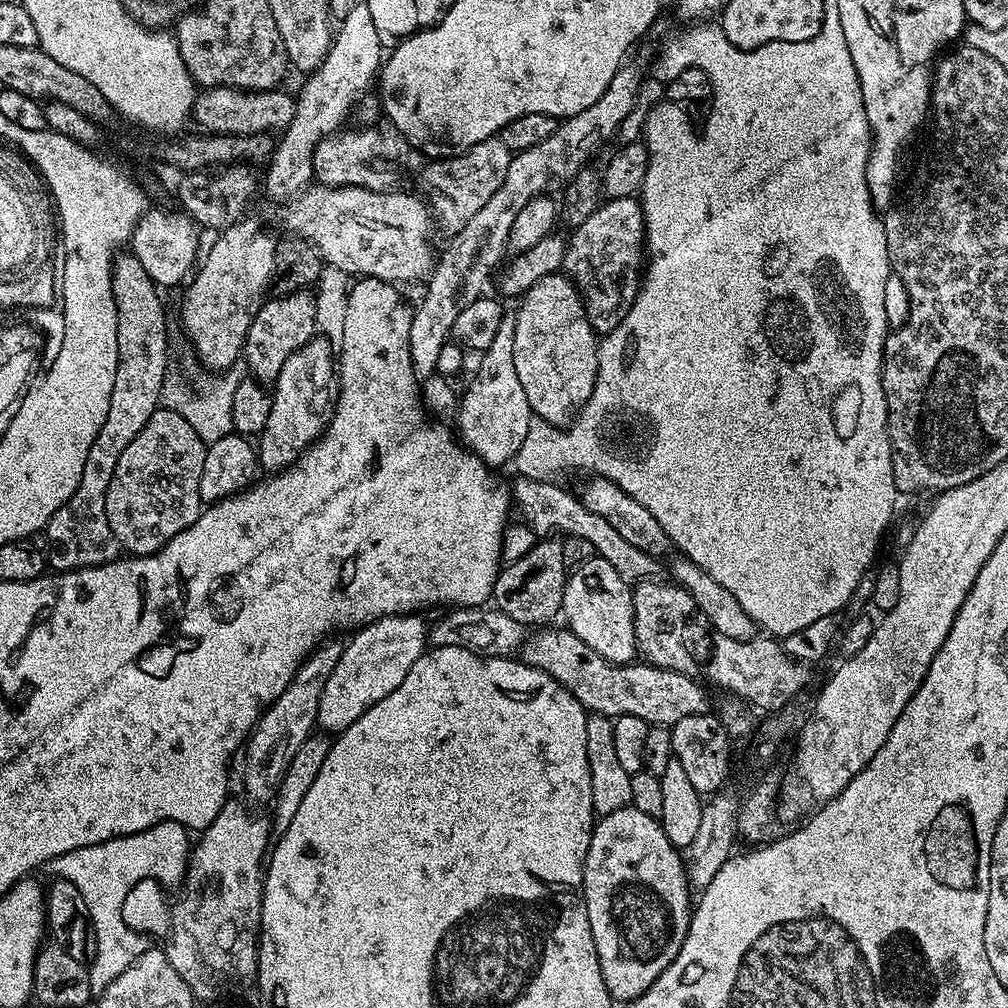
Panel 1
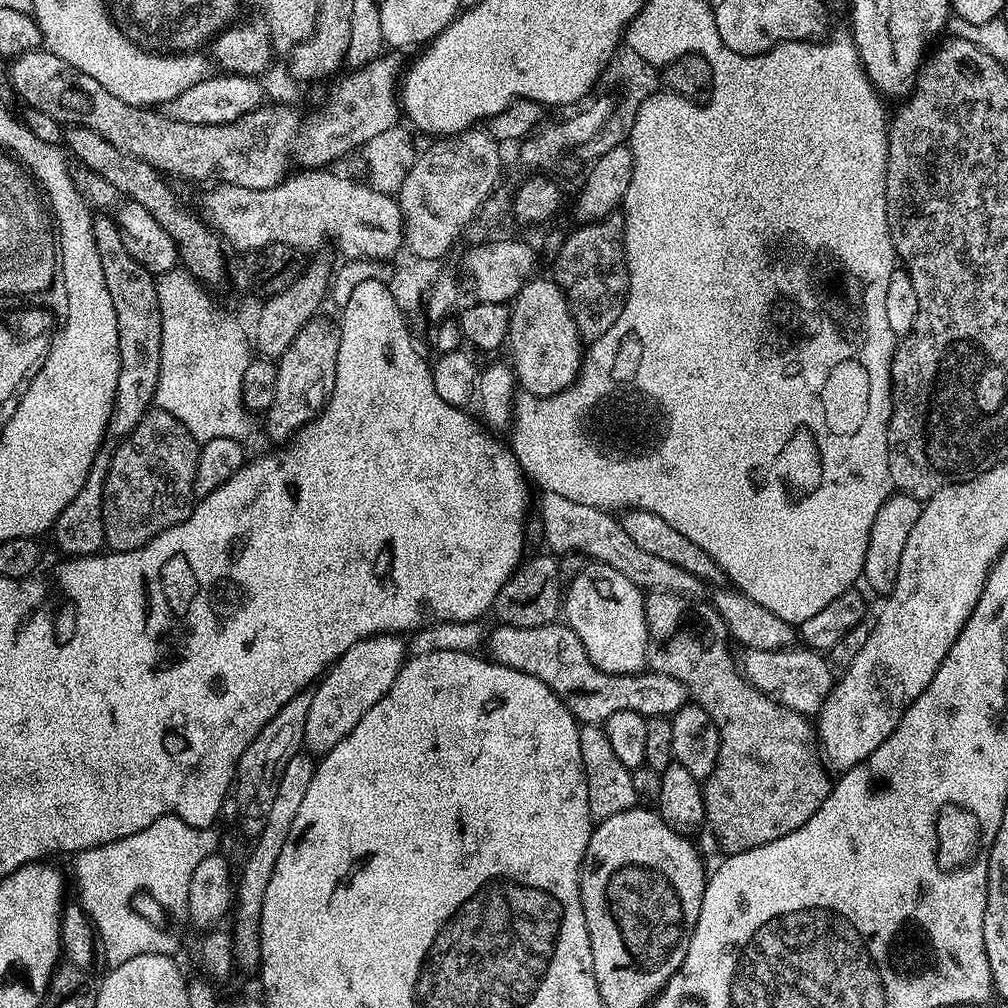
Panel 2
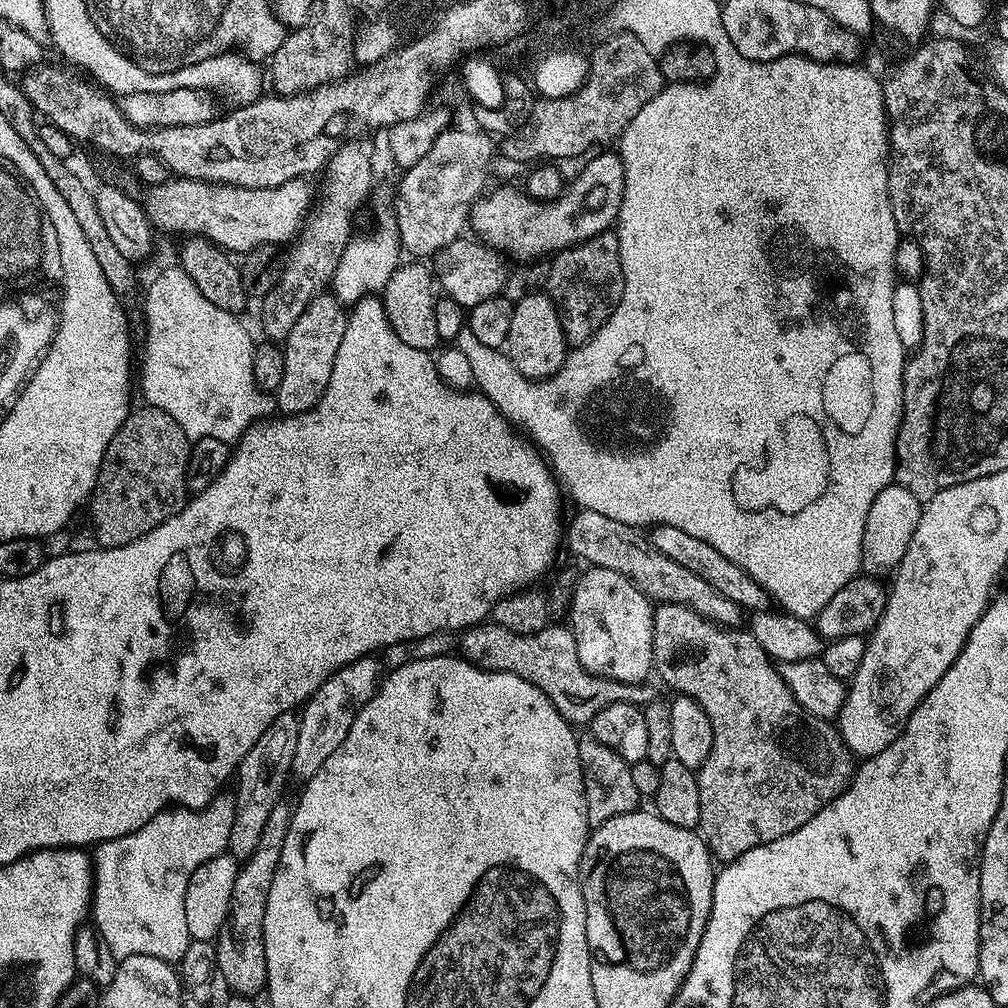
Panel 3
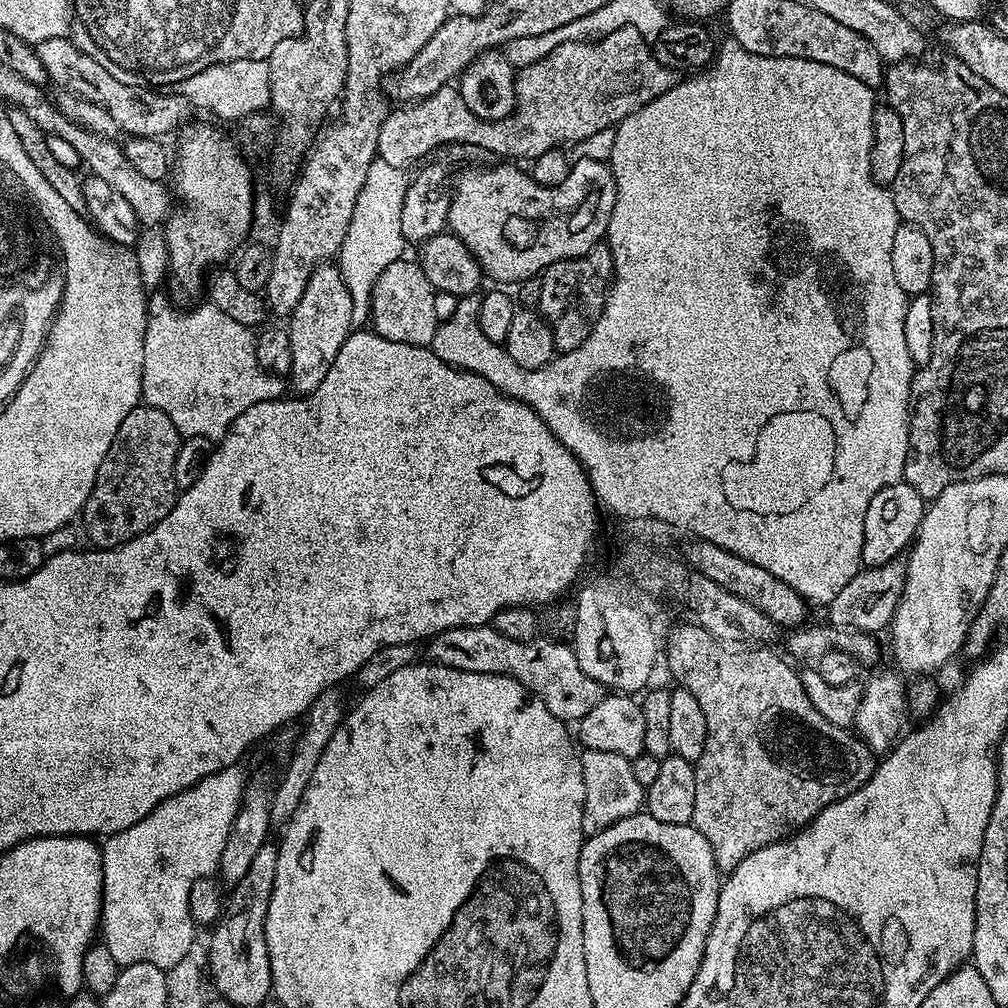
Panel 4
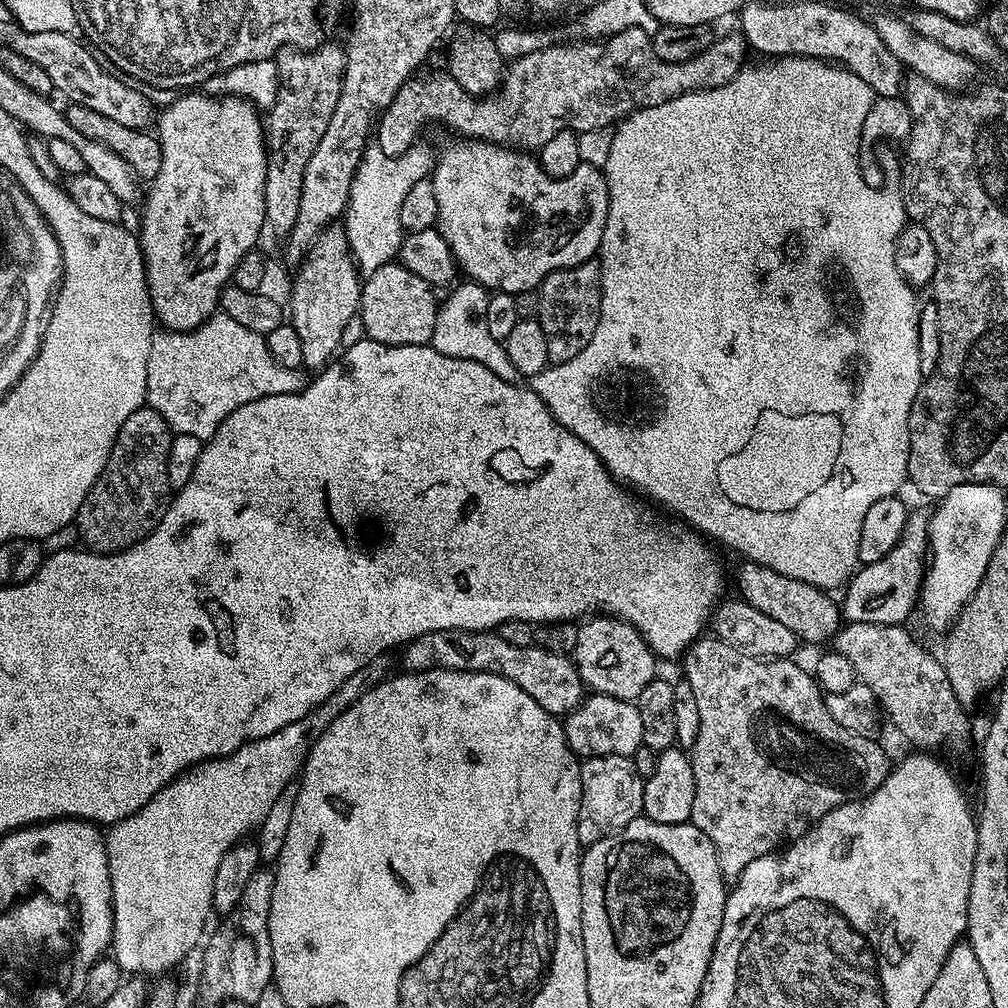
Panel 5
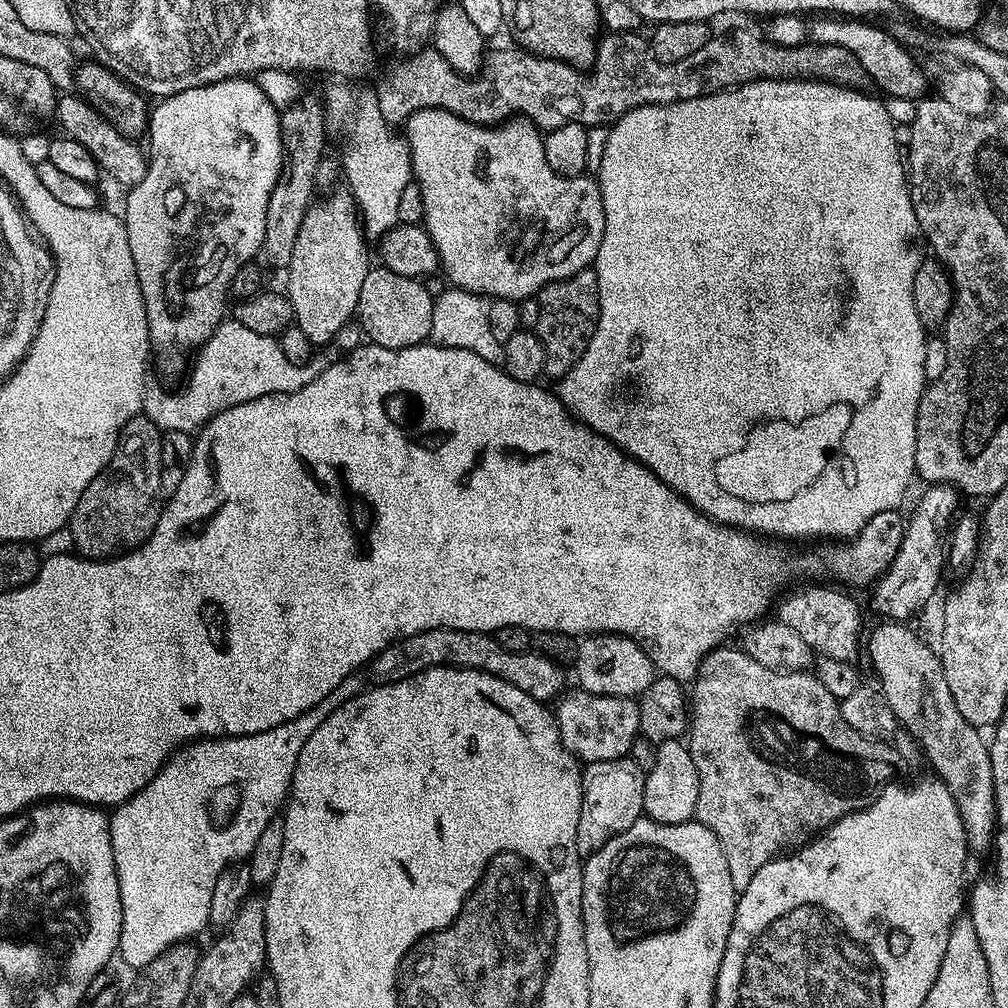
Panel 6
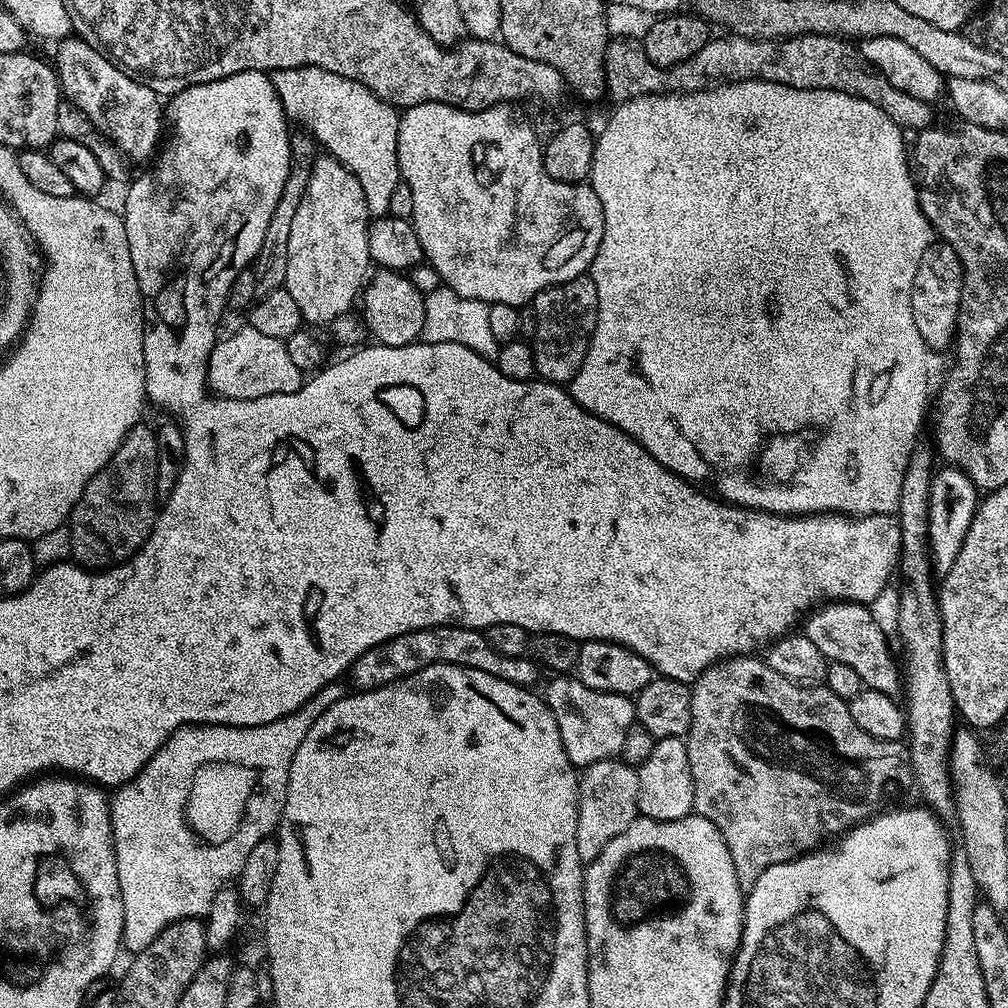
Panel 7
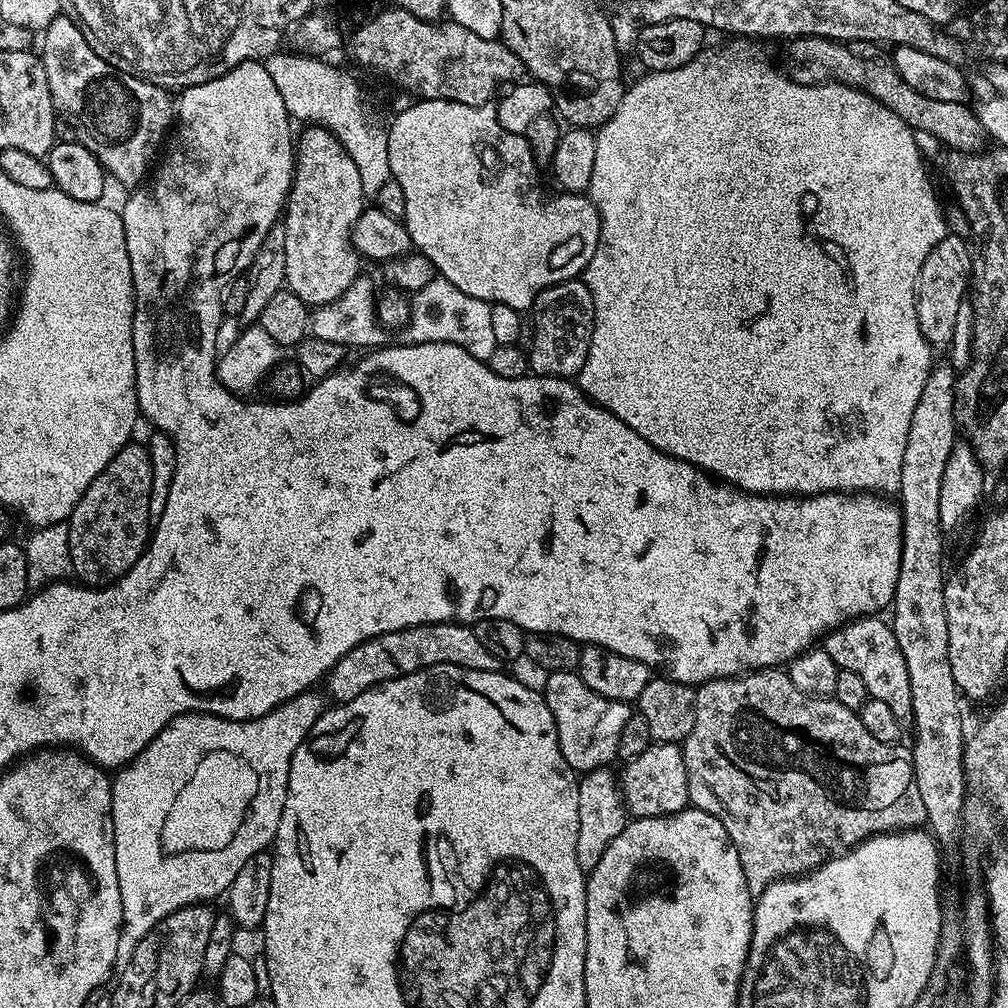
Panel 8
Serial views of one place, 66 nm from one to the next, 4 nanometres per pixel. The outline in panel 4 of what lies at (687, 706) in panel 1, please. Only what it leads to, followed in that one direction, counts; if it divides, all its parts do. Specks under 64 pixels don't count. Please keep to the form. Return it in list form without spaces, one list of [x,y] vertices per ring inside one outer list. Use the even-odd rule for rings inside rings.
[[[490,626],[479,628],[447,628],[427,641],[427,659],[433,664],[450,666],[454,670],[466,670],[474,674],[509,676],[534,695],[554,714],[565,722],[578,722],[598,706],[606,695],[603,684],[594,682],[582,666],[578,666],[576,651],[571,643],[562,640],[537,638],[530,642],[514,642],[514,638],[502,638],[498,630]]]

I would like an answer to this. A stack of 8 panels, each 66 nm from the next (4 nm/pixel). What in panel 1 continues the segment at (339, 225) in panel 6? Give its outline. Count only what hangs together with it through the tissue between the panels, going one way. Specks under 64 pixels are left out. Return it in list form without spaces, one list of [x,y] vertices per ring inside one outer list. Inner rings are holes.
[[[317,334],[286,358],[274,382],[270,418],[258,437],[259,467],[269,473],[289,468],[328,427],[338,397],[338,360],[327,337]]]

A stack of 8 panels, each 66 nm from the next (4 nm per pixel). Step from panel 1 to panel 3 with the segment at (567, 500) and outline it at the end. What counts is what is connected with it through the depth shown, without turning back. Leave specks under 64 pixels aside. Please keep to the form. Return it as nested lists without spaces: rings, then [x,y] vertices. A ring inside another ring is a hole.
[[[580,510],[577,516],[566,524],[566,548],[569,548],[580,560],[585,560],[585,565],[594,568],[614,570],[614,574],[622,574],[632,583],[642,595],[653,602],[660,604],[681,604],[690,610],[694,610],[702,618],[714,621],[721,628],[735,629],[742,615],[739,604],[730,602],[722,594],[698,578],[686,566],[678,566],[666,554],[653,548],[647,539],[640,537],[641,533],[622,522],[614,522],[614,518],[606,518],[606,514],[598,514],[594,510]],[[736,624],[736,625],[735,625]]]

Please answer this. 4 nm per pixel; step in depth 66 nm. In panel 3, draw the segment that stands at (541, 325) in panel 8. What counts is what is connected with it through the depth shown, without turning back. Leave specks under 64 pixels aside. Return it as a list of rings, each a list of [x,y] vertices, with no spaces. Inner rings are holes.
[[[609,230],[602,234],[594,234],[594,238],[586,238],[586,242],[563,248],[561,252],[551,257],[549,282],[546,287],[549,298],[558,310],[558,318],[562,322],[564,337],[569,345],[585,344],[592,335],[608,321],[608,315],[616,309],[620,295],[624,289],[624,275],[622,274],[622,258],[618,250],[618,238],[615,231]]]

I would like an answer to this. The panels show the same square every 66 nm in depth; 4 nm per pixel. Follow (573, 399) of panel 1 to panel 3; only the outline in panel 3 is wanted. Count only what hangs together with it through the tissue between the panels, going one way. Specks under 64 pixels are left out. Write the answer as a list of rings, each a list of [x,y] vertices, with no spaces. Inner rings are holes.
[[[528,290],[523,294],[525,296],[514,303],[510,330],[507,331],[502,348],[507,352],[508,360],[514,362],[514,366],[523,376],[534,382],[544,382],[549,376],[555,376],[558,369],[564,367],[570,345],[564,337],[558,310],[547,291]]]

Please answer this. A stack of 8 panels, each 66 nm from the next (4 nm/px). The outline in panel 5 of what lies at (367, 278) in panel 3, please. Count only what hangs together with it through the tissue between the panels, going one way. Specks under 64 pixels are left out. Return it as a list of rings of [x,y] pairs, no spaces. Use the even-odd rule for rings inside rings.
[[[375,144],[365,148],[354,182],[351,183],[350,198],[344,215],[348,248],[363,275],[372,274],[399,255],[404,237],[401,226],[403,199],[416,182],[431,175],[437,155],[437,149],[432,148],[418,148],[402,156],[385,154]]]

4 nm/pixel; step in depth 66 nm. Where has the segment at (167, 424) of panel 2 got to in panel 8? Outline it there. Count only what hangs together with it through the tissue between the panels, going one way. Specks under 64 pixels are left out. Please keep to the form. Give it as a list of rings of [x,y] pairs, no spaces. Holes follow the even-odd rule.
[[[129,442],[122,450],[118,450],[116,457],[112,459],[90,482],[90,486],[82,494],[80,501],[74,506],[69,523],[70,534],[70,558],[72,559],[72,572],[79,577],[85,585],[103,586],[112,584],[118,578],[122,578],[138,562],[138,558],[144,553],[150,539],[150,521],[152,516],[152,463],[147,447],[143,443]]]

